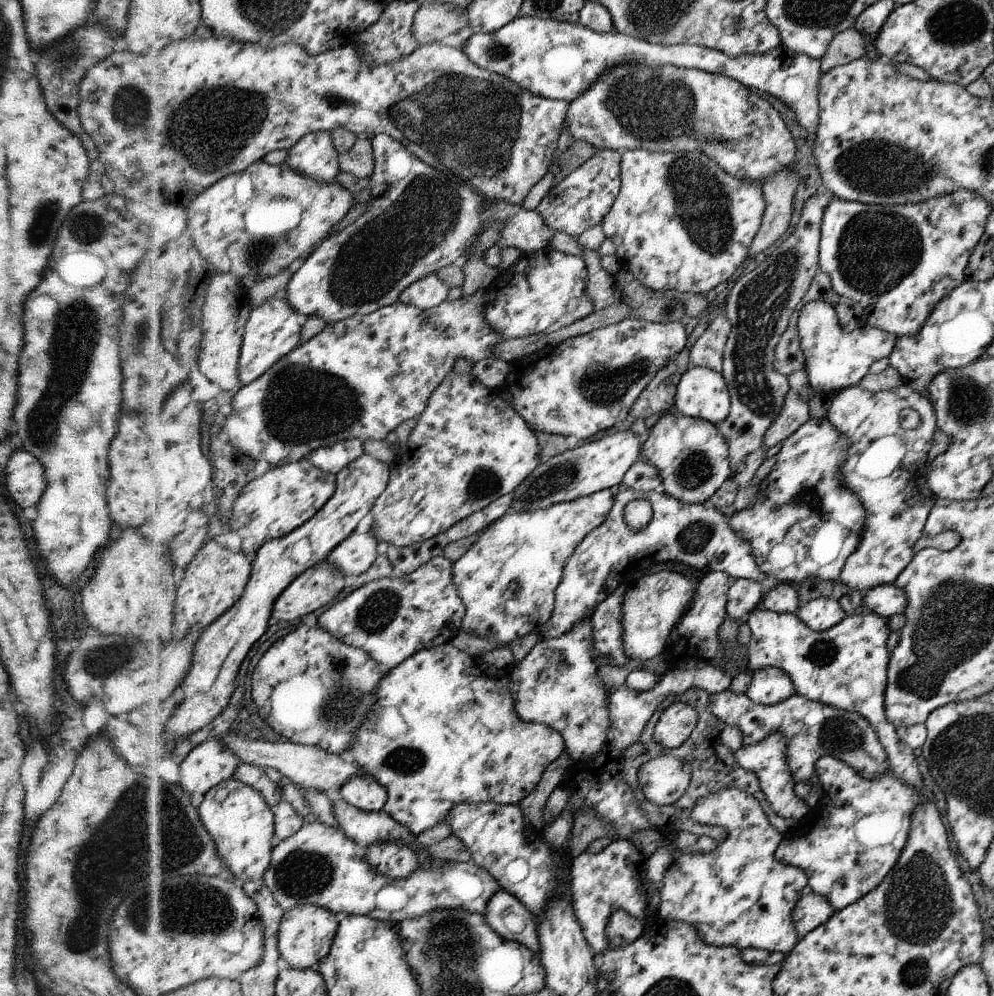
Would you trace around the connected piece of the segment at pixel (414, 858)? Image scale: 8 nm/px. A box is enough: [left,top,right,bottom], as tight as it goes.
[367,843,420,880]

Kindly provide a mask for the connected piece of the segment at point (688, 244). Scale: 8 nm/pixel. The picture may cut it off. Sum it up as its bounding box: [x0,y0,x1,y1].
[601,149,765,294]

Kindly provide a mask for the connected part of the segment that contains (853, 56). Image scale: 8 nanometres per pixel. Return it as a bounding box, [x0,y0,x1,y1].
[821,29,866,74]

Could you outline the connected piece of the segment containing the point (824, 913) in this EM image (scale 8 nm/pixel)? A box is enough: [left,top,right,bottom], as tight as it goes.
[792,891,836,939]

